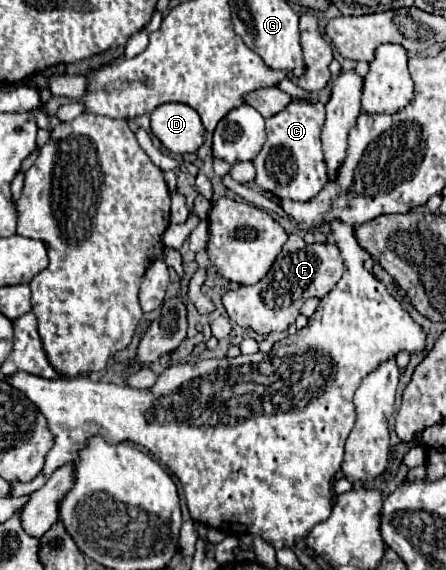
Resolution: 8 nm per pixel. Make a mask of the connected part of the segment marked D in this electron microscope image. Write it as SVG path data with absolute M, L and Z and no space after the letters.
M166 102L150 114L152 132L172 154L196 152L204 144L204 126L194 108L182 102Z

